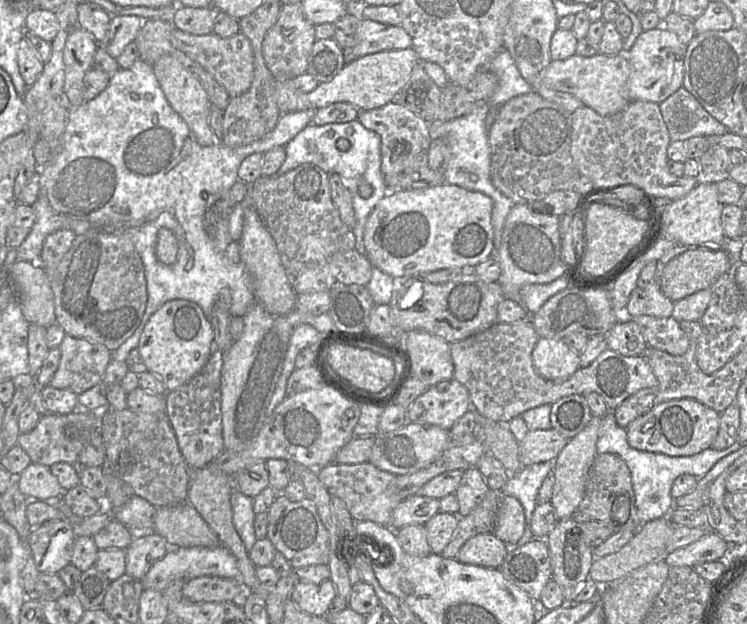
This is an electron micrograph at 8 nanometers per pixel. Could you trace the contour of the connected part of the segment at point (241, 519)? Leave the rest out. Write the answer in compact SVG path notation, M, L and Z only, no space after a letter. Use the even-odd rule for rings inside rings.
M233 490L230 497L233 524L249 553L257 538L254 532L253 498Z

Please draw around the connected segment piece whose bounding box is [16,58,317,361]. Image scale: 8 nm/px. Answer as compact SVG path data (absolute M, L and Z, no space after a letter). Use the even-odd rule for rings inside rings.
M138 58L130 68L119 68L112 73L107 87L92 100L85 101L77 107L70 107L69 121L59 152L46 165L37 167L37 172L40 173L40 187L38 197L31 205L35 212L35 221L30 233L16 248L16 260L40 267L39 256L44 240L58 230L69 229L77 236L96 229L108 234L129 237L143 262L147 302L133 334L116 350L111 351L111 358L117 361L125 361L129 352L134 348L137 349L147 321L167 301L184 299L195 302L210 321L210 314L219 291L228 287L232 296L230 314L244 317L256 303L251 276L242 261L231 262L226 256L226 249L219 250L213 237L206 232L204 228L206 210L226 195L239 180L238 169L247 156L256 152L264 154L276 146L285 146L311 124L316 110L307 109L281 114L271 132L247 145L228 147L215 143L211 146L201 146L195 141L186 122L168 103L152 65ZM161 228L172 231L178 242L177 258L171 265L159 262L155 255L157 233Z

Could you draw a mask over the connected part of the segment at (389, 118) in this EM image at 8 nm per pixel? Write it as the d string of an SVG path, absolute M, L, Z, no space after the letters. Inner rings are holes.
M398 101L380 108L360 111L357 120L381 137L381 172L384 178L401 174L413 157L428 151L432 142L431 125Z

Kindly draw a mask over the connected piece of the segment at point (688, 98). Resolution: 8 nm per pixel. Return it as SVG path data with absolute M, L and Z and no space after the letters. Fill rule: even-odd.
M683 86L659 103L659 108L671 141L728 132L727 127L711 116Z

